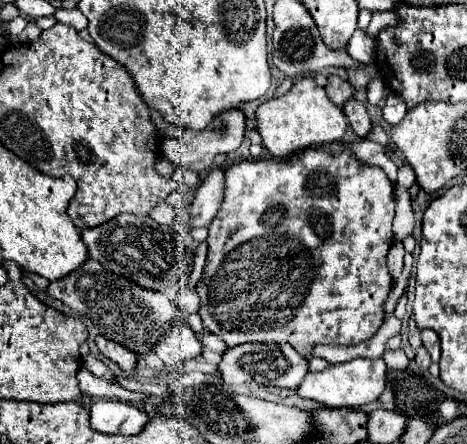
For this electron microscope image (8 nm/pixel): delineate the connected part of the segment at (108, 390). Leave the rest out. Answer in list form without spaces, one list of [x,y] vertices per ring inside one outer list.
[[[84,365],[78,370],[76,378],[82,393],[89,396],[122,400],[122,402],[128,402],[128,400],[140,402],[140,400],[144,400],[144,394],[136,394],[136,392],[130,392],[130,390],[122,388],[116,382],[108,382],[104,378],[96,378]]]

